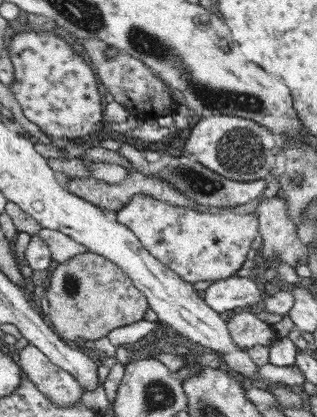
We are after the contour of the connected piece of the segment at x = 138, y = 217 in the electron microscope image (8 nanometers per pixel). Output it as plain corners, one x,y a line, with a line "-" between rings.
134,195
113,217
127,226
142,247
165,267
194,283
231,277
240,270
254,238
259,235
256,213
208,212
171,205
146,195

